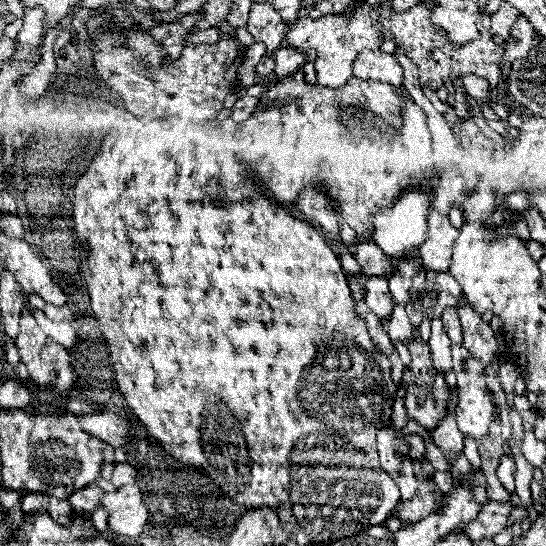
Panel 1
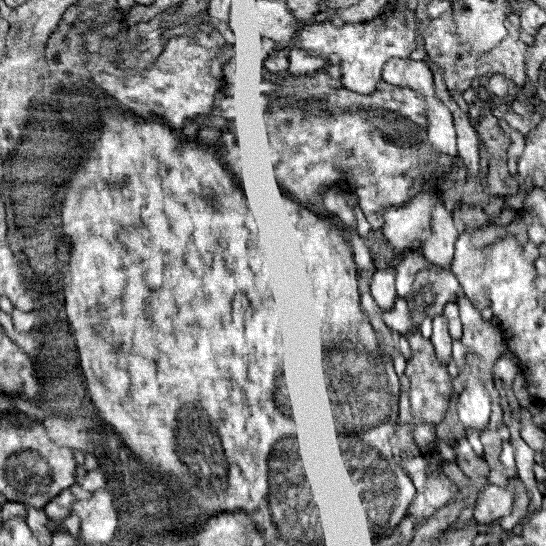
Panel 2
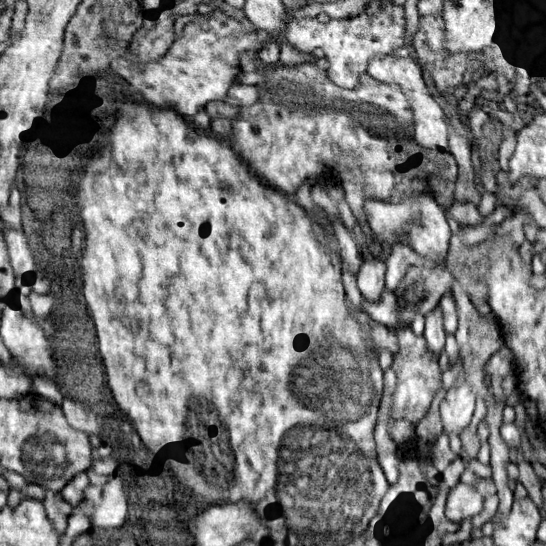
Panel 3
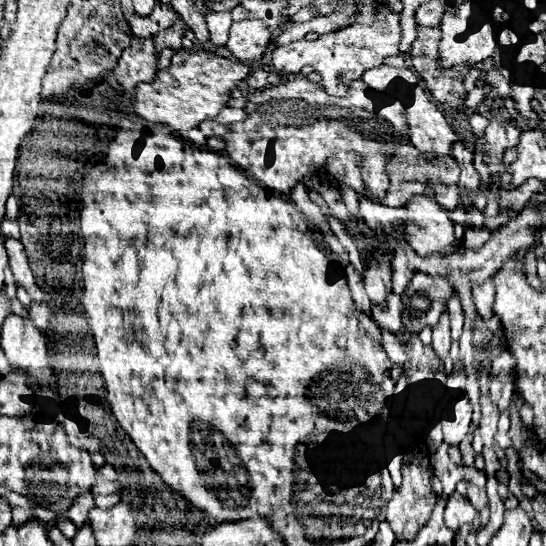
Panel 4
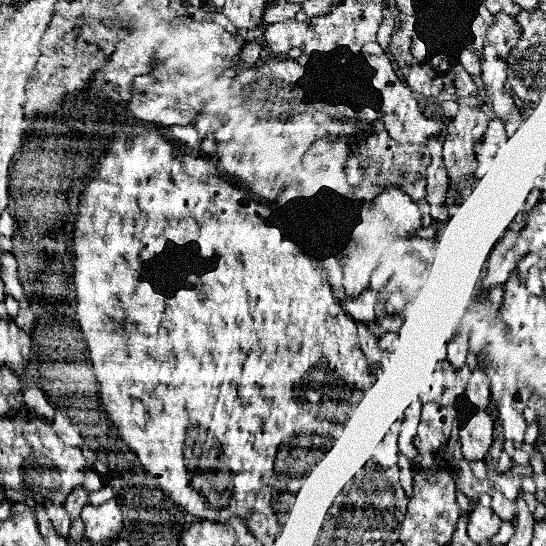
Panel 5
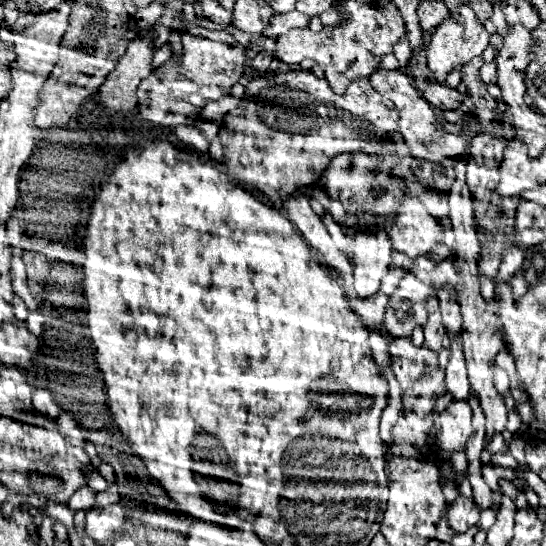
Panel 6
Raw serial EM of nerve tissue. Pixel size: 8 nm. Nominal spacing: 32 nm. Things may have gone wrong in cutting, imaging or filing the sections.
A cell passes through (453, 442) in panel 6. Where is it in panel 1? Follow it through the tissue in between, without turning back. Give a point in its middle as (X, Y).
(474, 413)

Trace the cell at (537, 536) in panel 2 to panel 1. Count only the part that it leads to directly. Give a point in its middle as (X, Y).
(541, 545)

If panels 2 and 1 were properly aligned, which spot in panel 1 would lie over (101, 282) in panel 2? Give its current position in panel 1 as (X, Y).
(119, 280)

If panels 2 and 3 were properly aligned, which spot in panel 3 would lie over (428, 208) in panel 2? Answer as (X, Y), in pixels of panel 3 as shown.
(418, 203)

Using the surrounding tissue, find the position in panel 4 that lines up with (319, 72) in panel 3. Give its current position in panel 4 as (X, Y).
(309, 86)

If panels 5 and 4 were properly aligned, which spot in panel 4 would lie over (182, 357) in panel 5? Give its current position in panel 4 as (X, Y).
(175, 356)

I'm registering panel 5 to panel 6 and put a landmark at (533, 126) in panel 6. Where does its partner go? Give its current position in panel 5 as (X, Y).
(512, 111)

